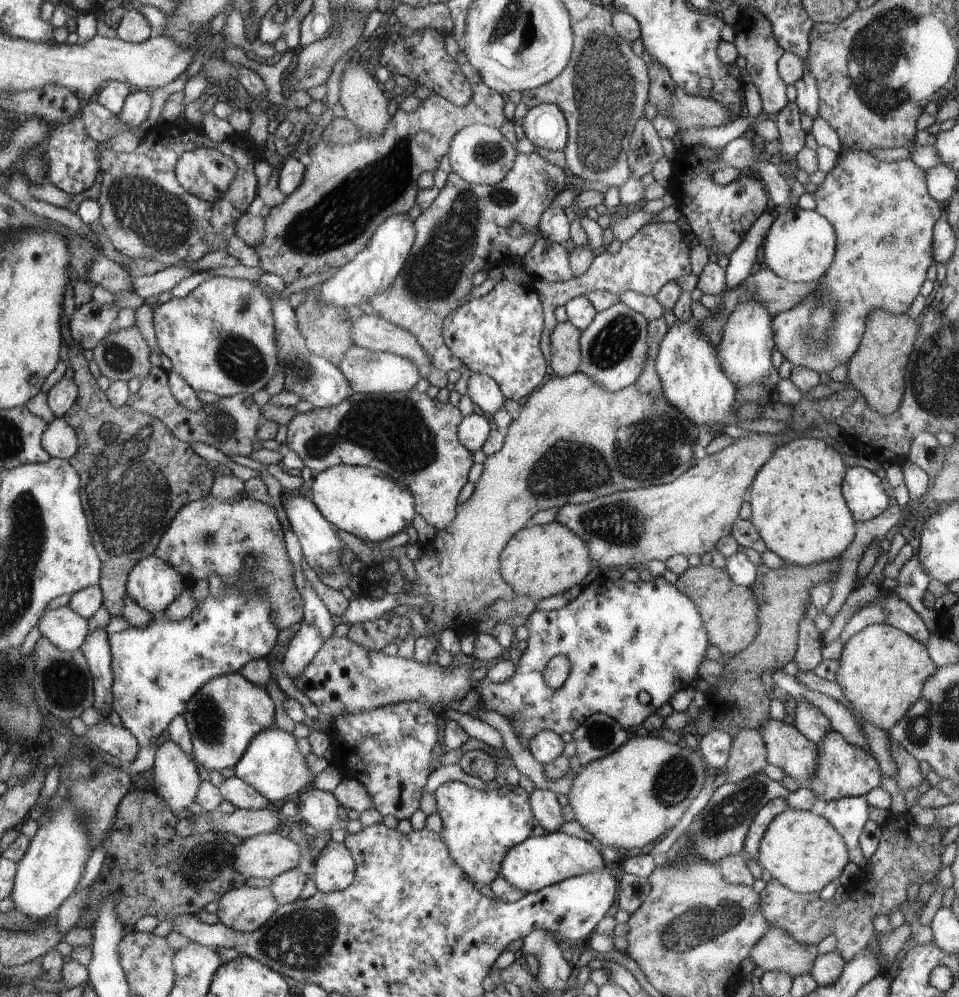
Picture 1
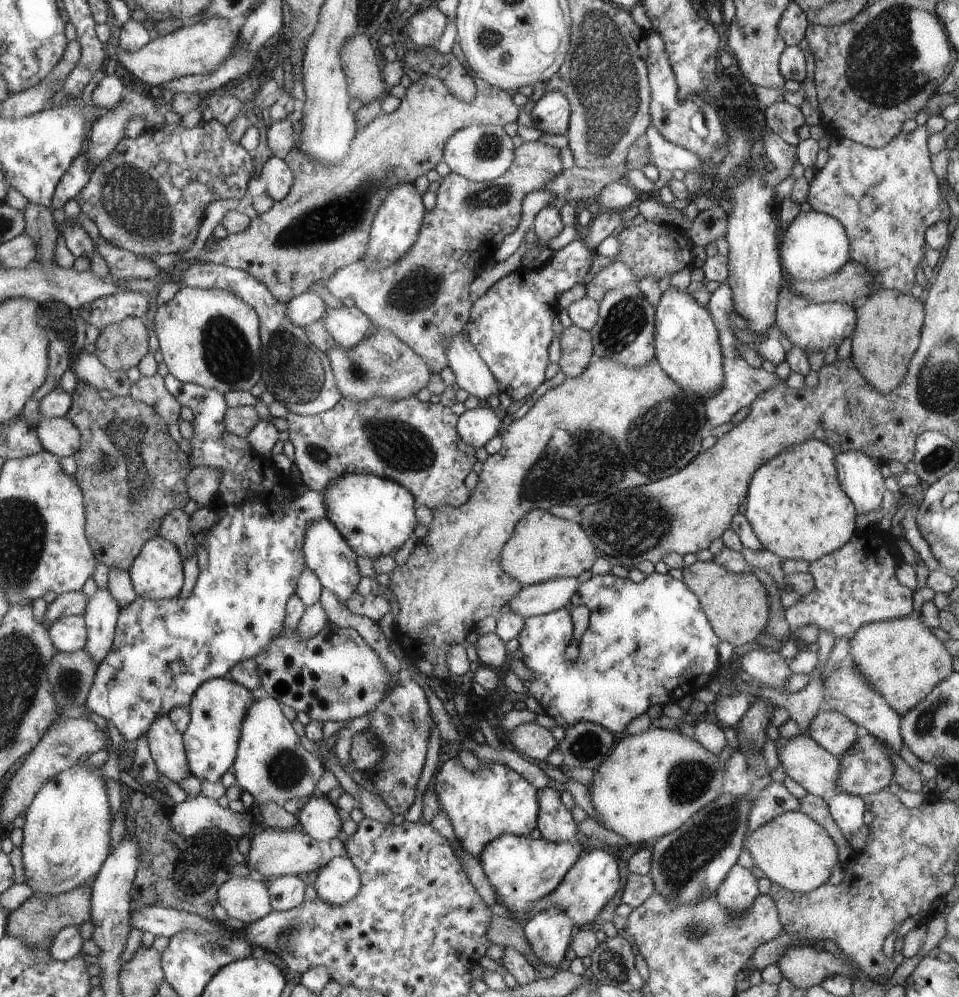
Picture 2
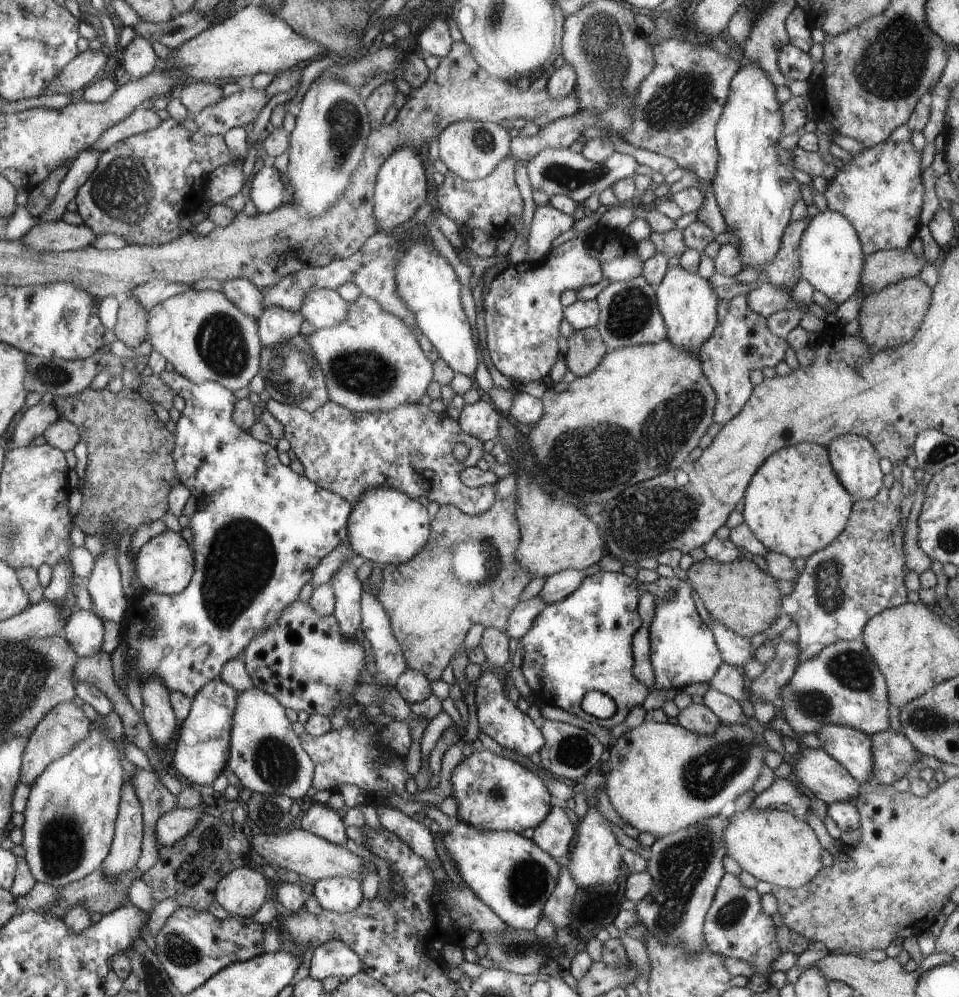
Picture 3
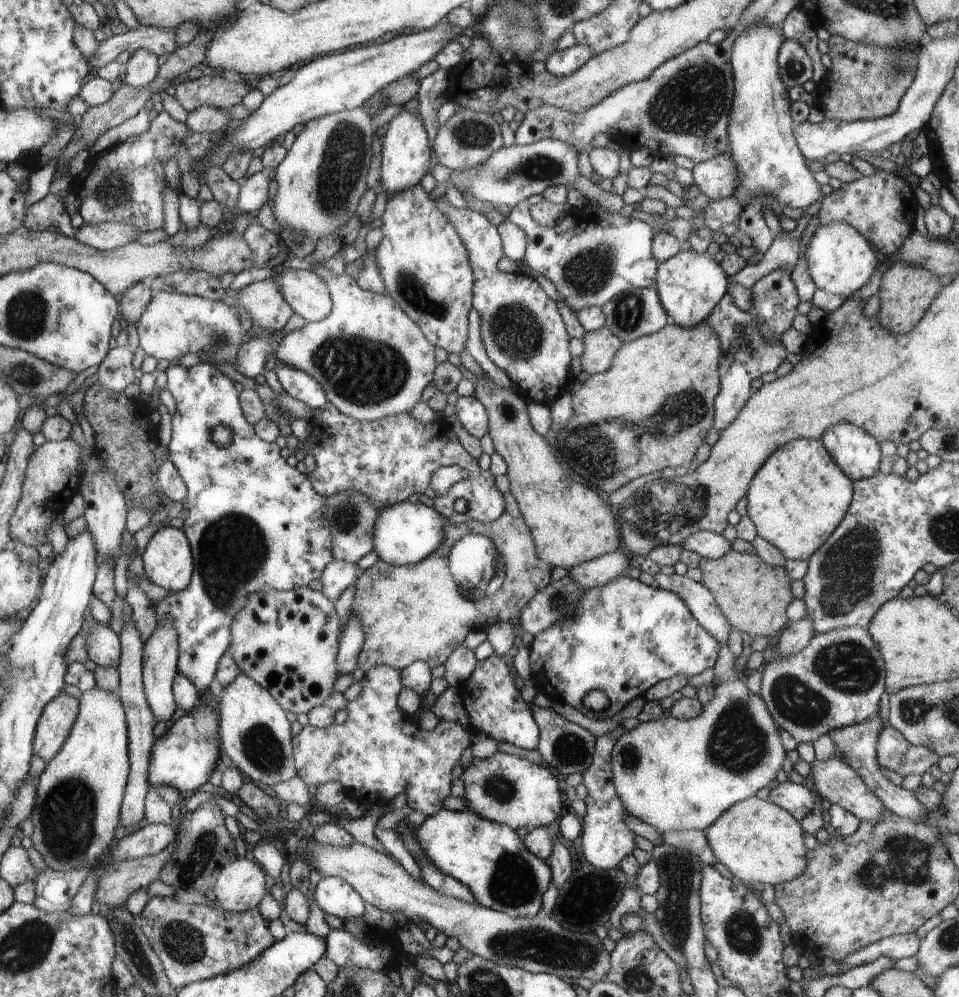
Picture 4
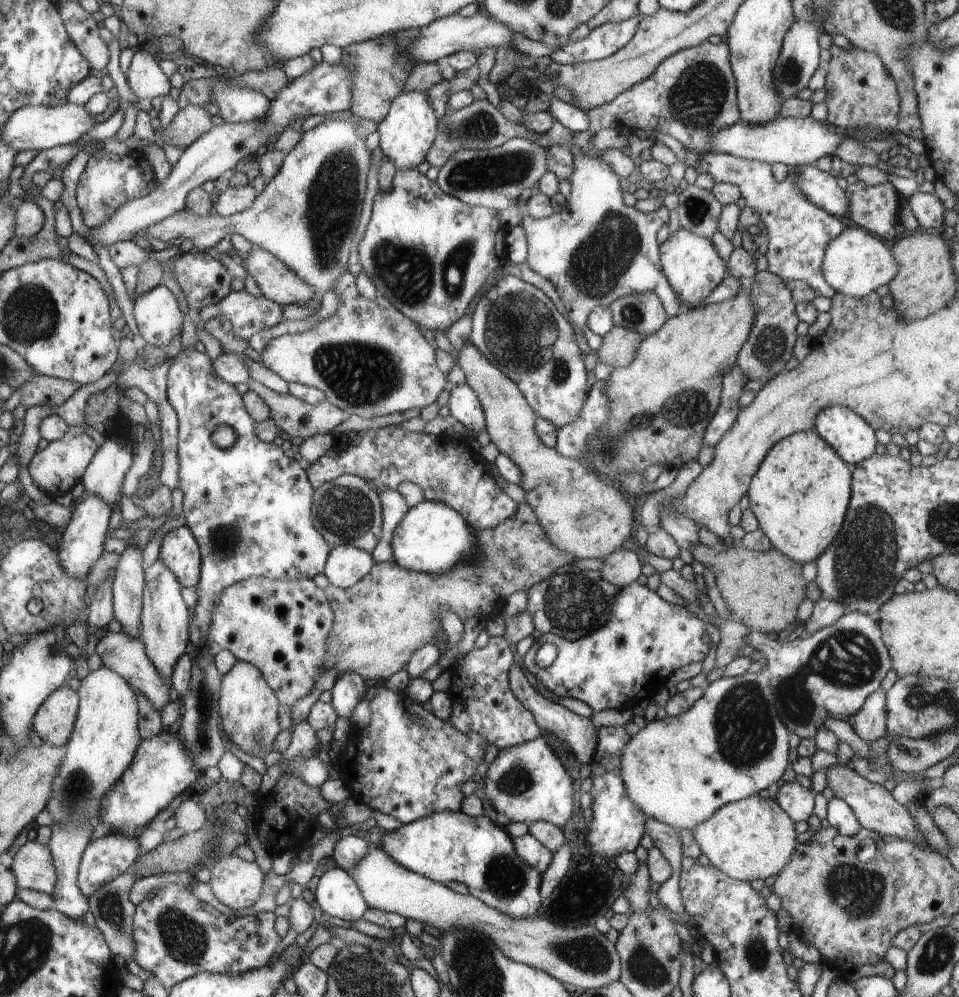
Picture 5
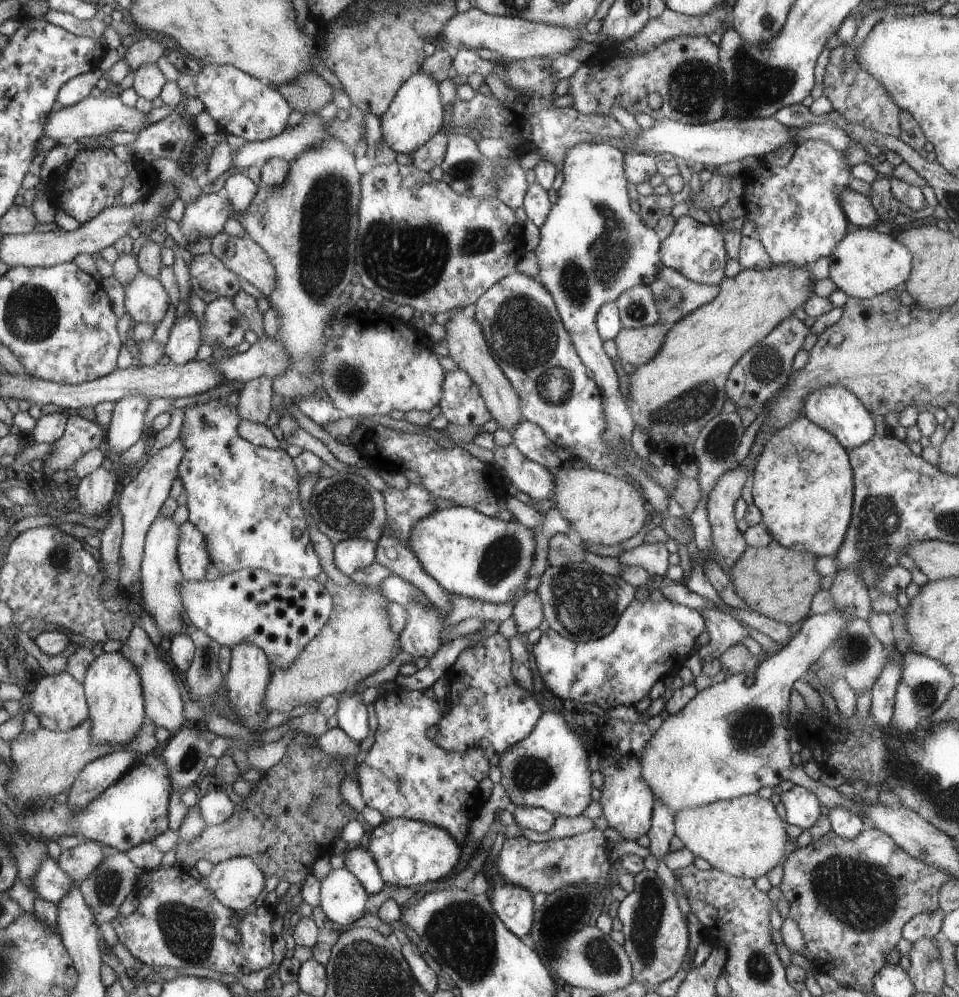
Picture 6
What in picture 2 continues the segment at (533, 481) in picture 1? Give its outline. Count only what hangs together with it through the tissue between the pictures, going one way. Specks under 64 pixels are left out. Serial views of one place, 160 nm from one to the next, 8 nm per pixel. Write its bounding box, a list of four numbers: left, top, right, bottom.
[386,358,704,686]

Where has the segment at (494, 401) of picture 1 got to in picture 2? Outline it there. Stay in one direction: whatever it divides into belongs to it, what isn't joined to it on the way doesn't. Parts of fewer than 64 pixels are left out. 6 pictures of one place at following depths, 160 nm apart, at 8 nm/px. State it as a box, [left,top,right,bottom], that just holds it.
[449,332,500,402]

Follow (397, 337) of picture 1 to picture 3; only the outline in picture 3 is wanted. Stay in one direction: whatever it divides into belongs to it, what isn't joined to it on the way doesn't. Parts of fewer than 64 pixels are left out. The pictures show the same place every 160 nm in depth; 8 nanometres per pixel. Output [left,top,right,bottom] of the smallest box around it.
[299,289,350,329]

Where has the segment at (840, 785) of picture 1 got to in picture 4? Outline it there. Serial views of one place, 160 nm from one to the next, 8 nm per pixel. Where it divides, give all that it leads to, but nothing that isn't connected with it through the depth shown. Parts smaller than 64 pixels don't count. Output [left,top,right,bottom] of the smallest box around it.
[877,725,938,777]

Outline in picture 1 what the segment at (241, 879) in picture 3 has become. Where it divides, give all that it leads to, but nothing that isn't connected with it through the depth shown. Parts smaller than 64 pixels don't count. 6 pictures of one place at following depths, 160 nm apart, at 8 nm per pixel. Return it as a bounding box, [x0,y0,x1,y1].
[215,885,280,934]

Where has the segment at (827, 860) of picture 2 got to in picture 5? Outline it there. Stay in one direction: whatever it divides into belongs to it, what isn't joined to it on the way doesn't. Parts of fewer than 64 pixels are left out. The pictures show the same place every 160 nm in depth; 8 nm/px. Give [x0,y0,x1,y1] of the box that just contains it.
[692,794,799,882]

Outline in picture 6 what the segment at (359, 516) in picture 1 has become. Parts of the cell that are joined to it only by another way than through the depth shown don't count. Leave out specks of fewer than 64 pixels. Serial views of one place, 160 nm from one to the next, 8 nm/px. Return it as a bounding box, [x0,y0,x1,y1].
[410,505,536,604]

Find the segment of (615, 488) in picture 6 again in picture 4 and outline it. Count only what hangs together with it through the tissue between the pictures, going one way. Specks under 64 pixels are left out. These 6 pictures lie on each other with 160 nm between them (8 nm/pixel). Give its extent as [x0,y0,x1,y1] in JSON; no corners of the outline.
[470,372,621,569]

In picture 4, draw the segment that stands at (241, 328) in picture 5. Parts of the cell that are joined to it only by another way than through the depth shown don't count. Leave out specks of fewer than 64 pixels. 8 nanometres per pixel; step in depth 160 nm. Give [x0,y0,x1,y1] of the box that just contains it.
[234,279,295,331]

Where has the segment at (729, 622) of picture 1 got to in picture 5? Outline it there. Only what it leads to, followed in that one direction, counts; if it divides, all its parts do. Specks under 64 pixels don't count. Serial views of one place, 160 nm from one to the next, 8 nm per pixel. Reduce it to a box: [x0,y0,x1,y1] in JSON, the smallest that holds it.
[690,542,806,636]

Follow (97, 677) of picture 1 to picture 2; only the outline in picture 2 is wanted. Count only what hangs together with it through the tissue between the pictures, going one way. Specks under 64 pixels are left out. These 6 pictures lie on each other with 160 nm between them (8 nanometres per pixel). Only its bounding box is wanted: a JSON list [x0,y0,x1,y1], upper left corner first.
[83,588,121,670]

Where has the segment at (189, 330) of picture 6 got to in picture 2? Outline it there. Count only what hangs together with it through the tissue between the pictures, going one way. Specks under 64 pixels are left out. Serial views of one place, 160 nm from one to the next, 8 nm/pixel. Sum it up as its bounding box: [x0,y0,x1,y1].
[85,374,329,741]

